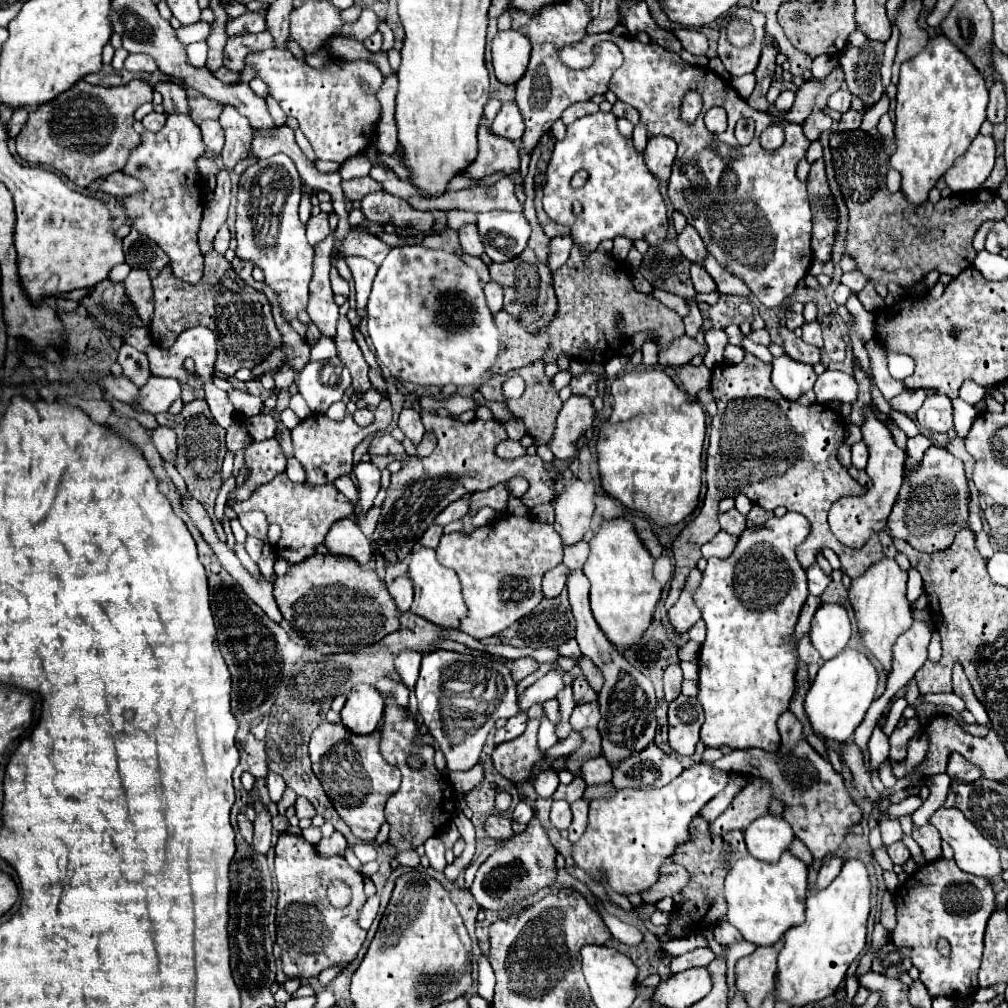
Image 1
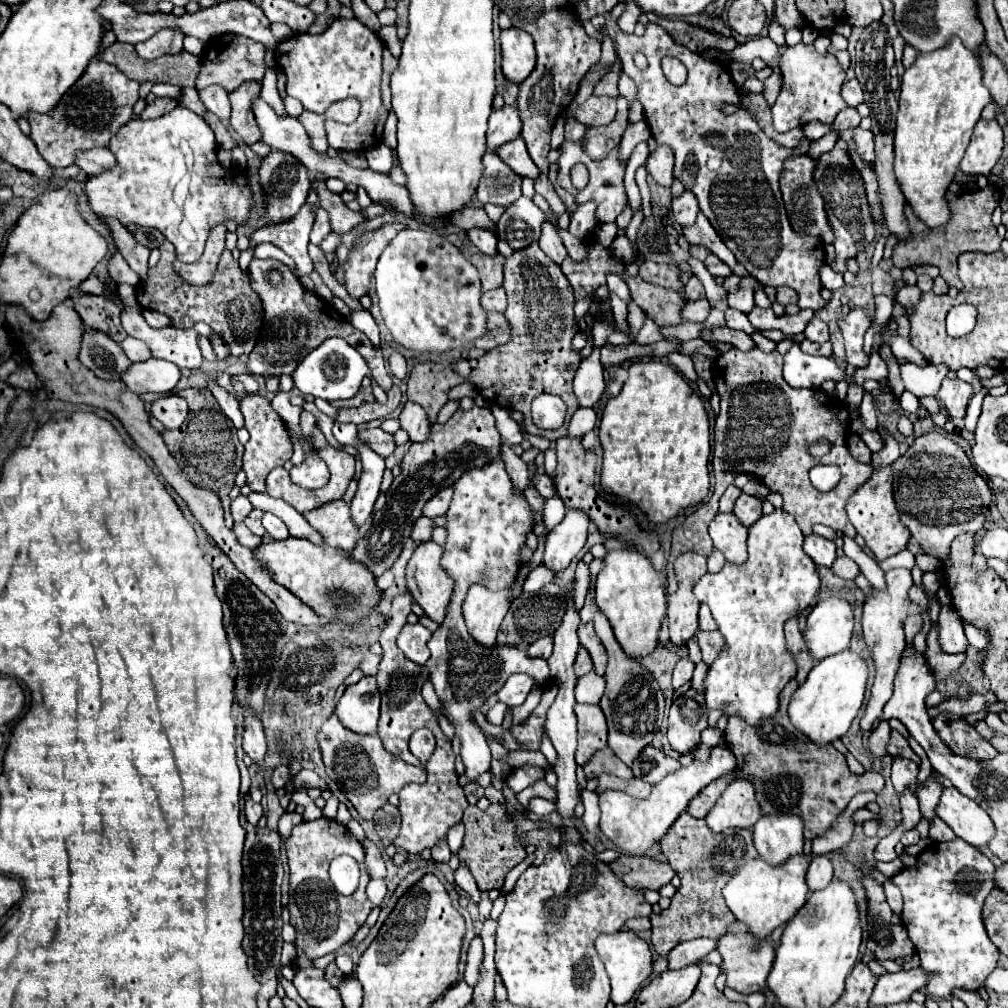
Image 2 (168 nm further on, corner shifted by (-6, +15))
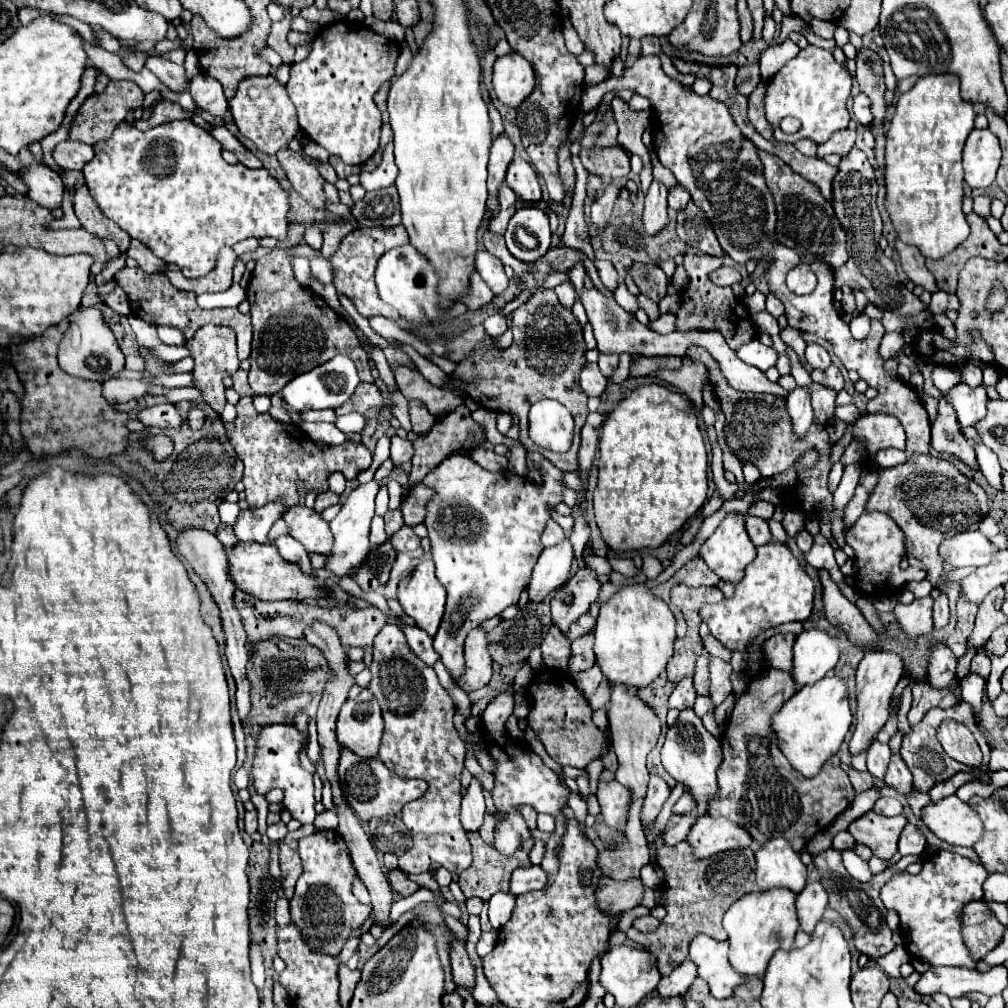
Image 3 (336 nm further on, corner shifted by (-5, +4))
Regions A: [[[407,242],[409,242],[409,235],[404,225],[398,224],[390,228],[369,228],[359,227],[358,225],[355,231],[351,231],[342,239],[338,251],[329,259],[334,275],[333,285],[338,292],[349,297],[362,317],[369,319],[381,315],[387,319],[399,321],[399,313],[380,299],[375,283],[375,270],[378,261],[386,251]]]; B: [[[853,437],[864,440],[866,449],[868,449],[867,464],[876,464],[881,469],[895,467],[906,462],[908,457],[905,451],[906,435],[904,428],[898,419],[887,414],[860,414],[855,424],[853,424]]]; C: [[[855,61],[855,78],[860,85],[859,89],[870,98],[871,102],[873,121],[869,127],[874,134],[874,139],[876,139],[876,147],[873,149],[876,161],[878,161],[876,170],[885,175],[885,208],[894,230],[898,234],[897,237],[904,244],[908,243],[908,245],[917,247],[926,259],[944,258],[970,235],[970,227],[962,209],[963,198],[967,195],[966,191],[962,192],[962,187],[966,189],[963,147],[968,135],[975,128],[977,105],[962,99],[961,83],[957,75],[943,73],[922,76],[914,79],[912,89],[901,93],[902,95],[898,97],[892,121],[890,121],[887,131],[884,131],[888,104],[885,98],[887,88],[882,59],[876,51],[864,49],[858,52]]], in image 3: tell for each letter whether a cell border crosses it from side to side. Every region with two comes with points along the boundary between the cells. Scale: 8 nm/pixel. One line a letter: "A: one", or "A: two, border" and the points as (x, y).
A: one
B: two, border (904, 450), (893, 447), (879, 449), (873, 455), (875, 463)
C: two, border (887, 131), (884, 134), (886, 138), (884, 145), (884, 174)

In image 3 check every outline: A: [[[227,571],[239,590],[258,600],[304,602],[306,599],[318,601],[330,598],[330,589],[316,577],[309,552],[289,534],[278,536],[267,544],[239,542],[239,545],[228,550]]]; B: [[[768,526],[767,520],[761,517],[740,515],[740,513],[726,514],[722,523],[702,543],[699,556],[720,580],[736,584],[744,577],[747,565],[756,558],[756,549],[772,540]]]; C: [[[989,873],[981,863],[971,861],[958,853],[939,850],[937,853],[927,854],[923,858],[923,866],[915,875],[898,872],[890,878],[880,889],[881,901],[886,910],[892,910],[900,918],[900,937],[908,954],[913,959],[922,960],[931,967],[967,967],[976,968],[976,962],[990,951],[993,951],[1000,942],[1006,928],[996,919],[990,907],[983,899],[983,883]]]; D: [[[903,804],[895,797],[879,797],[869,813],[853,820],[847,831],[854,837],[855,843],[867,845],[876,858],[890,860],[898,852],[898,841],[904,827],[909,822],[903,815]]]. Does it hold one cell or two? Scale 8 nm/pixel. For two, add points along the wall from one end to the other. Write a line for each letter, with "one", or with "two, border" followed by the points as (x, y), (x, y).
A: two, border (273, 542), (273, 545), (287, 560), (295, 562), (307, 572), (312, 570)
B: two, border (743, 515), (744, 528), (751, 543), (756, 548)
C: two, border (981, 900), (972, 900), (962, 909), (962, 937), (971, 956), (976, 961)
D: two, border (872, 810), (890, 816), (901, 814)

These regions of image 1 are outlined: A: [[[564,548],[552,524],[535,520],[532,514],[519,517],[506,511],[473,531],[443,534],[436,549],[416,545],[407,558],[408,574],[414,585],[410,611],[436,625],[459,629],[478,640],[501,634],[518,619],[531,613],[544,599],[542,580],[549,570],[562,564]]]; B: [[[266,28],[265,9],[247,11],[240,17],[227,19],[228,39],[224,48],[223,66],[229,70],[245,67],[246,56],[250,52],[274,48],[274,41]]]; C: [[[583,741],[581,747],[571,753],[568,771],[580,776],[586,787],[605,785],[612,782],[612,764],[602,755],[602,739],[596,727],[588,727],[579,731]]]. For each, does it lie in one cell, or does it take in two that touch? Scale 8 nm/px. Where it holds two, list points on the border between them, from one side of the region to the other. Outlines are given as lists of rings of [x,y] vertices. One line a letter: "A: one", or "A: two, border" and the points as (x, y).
A: two, border (436, 549), (436, 558), (442, 564), (451, 567), (460, 581), (467, 611), (458, 628)
B: two, border (263, 31), (258, 33), (242, 32), (228, 37)
C: two, border (601, 753), (586, 759), (580, 765), (580, 775)

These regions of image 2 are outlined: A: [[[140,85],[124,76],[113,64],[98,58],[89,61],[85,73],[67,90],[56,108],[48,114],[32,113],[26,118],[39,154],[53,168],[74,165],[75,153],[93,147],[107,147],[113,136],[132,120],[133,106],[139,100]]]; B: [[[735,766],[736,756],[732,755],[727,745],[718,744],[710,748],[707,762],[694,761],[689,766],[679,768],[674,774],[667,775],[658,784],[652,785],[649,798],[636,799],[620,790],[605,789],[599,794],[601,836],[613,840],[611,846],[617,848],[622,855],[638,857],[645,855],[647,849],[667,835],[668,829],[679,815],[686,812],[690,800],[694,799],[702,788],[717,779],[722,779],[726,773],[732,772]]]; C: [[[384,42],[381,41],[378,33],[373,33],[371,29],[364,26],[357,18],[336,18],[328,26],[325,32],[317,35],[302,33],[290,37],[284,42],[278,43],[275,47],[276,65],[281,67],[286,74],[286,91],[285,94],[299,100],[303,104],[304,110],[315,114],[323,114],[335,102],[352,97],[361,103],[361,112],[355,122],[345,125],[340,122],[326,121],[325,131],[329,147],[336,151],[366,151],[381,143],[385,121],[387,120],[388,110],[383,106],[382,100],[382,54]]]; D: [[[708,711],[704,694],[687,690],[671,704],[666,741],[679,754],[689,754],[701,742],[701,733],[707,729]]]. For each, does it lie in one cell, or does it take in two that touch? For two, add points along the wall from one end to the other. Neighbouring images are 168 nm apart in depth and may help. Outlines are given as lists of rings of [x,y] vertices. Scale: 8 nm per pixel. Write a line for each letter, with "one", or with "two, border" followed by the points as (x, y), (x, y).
A: one
B: one
C: one
D: one

